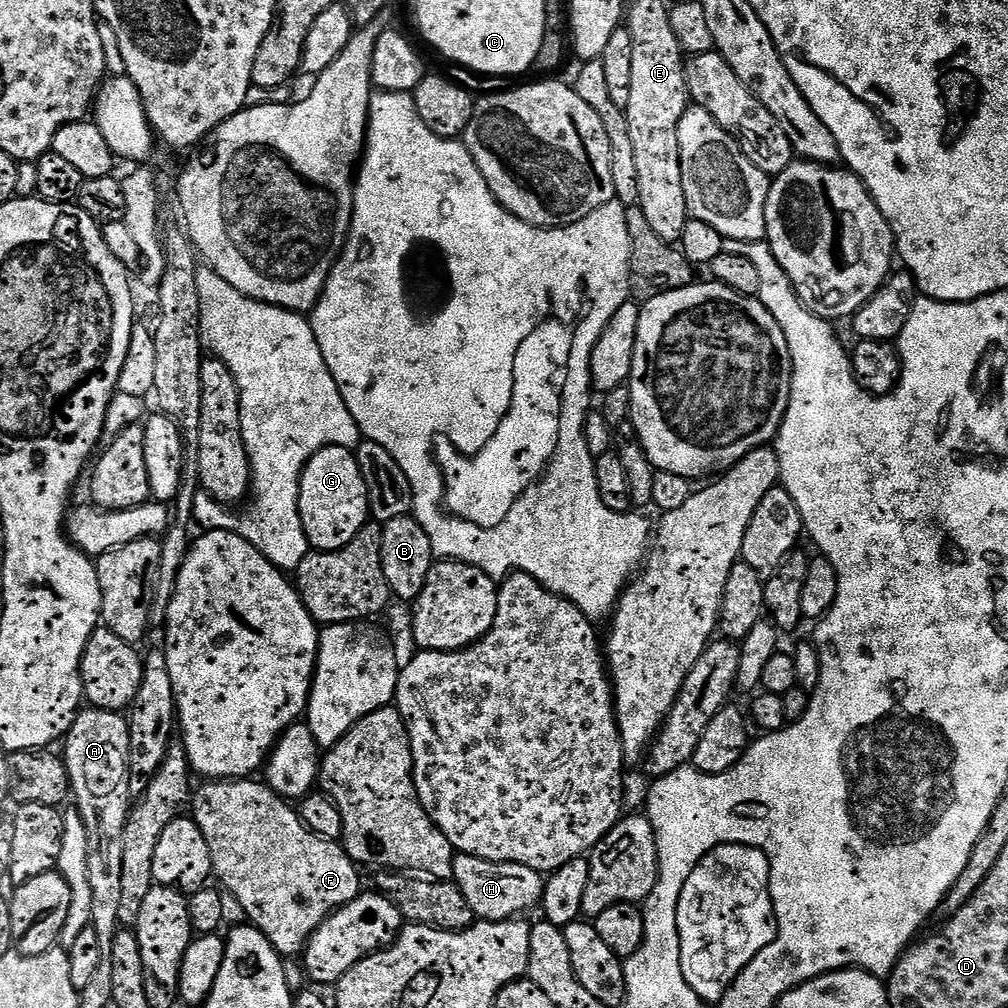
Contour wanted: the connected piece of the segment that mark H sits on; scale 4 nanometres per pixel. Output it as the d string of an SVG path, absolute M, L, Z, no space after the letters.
M457 855L452 862L452 880L462 890L470 910L480 920L511 920L523 917L524 912L535 909L544 892L545 877L530 866L521 864L495 864L482 858Z

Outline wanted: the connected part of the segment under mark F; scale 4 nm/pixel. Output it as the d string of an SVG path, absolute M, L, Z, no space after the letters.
M237 778L235 780L218 780L215 782L204 782L200 789L195 789L194 795L190 800L190 816L195 820L198 830L202 830L202 838L206 838L206 846L210 846L210 858L212 859L212 871L215 879L220 879L223 891L234 894L238 898L241 913L250 921L252 927L258 929L271 942L281 957L299 957L308 946L308 940L318 930L318 926L331 912L349 904L354 897L361 895L360 872L355 860L348 857L347 852L337 841L323 840L316 836L312 831L300 821L300 813L283 796L279 796L275 790L269 788L267 783L256 781L256 778Z

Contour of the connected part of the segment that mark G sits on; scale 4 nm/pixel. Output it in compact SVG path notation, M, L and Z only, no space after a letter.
M330 446L318 450L318 454L310 458L310 462L304 467L304 473L300 475L300 517L309 545L317 552L333 552L346 546L356 537L358 530L362 530L362 526L369 523L368 491L353 449Z

